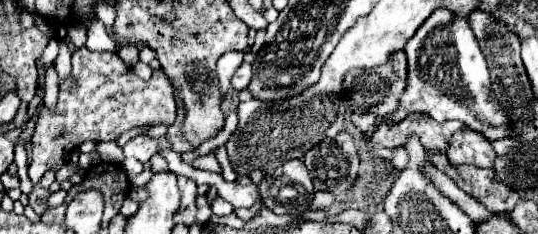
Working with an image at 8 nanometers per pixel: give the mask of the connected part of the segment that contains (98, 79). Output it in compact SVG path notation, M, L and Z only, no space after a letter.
M86 46L74 48L72 54L72 72L70 76L66 76L60 82L60 92L58 92L58 102L54 110L48 110L44 106L44 110L38 112L36 118L36 126L34 126L34 134L30 136L30 166L28 166L28 176L34 184L32 194L28 196L30 206L36 214L44 214L44 210L48 208L48 190L40 188L38 182L40 178L52 170L52 168L62 168L66 164L66 160L70 158L70 152L74 148L78 148L84 140L92 140L92 142L106 142L106 140L118 140L118 136L134 126L144 126L144 124L174 124L176 120L176 102L174 102L174 89L170 80L166 78L166 74L162 74L162 70L155 70L152 78L146 82L136 82L134 84L134 72L130 66L126 66L120 56L116 52L92 52Z

